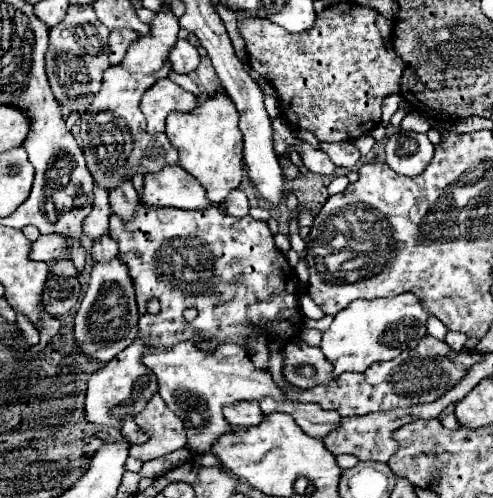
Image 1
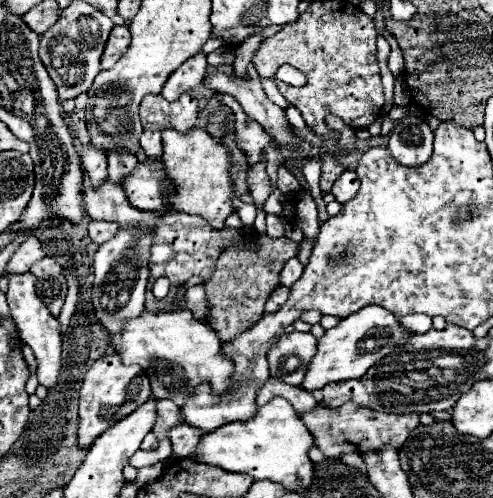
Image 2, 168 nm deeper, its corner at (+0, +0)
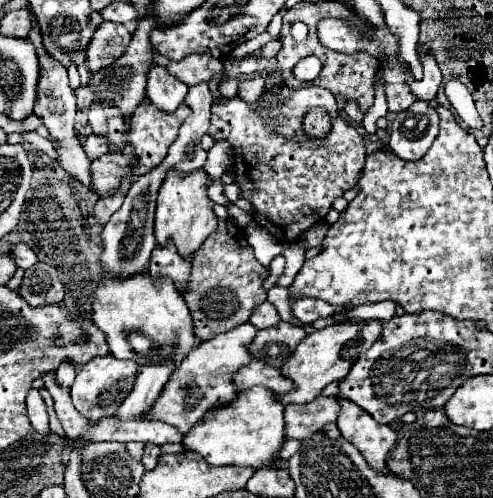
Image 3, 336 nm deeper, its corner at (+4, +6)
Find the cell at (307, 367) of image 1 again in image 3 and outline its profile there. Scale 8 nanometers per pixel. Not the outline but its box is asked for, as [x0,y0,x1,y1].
[250,322,306,370]

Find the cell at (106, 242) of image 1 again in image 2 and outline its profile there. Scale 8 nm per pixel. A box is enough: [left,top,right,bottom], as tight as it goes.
[88,220,118,244]

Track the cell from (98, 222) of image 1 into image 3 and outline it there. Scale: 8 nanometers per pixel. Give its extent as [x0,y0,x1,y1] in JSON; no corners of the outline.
[84,134,108,160]

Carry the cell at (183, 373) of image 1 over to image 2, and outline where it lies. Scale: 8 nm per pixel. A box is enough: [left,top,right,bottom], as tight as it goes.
[108,306,232,406]

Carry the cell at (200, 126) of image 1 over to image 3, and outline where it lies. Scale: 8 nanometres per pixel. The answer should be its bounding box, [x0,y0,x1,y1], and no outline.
[156,168,218,256]

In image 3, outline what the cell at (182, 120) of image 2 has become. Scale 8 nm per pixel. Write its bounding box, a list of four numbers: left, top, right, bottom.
[128,102,190,176]

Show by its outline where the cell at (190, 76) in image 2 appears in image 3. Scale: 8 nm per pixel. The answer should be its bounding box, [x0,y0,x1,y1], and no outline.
[146,66,188,112]

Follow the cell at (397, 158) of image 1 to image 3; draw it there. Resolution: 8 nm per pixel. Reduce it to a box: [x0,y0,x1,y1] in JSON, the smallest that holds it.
[388,102,438,160]

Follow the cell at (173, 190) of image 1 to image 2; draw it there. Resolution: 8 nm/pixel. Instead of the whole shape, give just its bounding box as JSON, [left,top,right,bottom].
[122,158,164,212]

